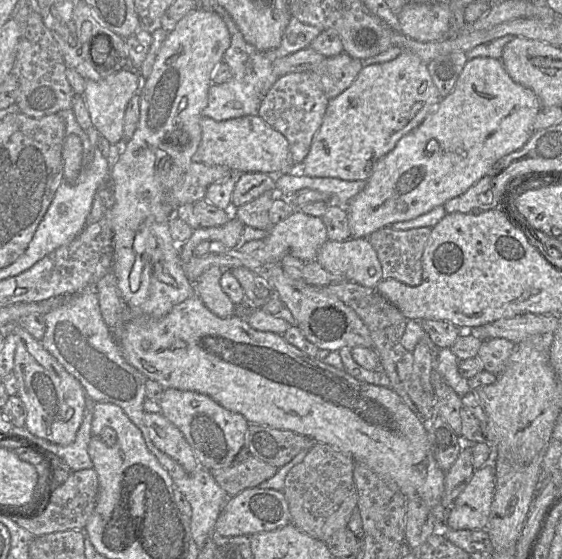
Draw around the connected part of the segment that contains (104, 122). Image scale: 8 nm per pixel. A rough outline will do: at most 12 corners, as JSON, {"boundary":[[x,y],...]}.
{"boundary":[[138,70],[85,80],[91,121],[110,144],[123,140],[126,107],[139,93]]}

